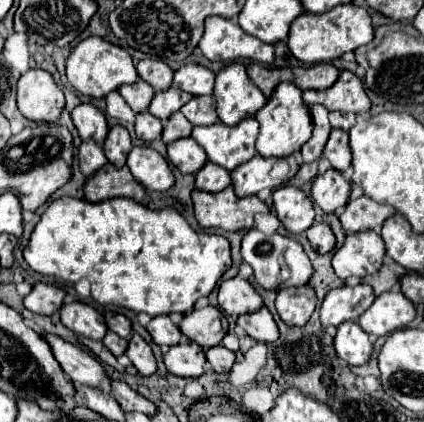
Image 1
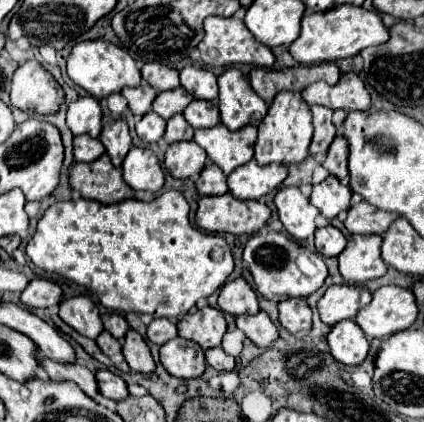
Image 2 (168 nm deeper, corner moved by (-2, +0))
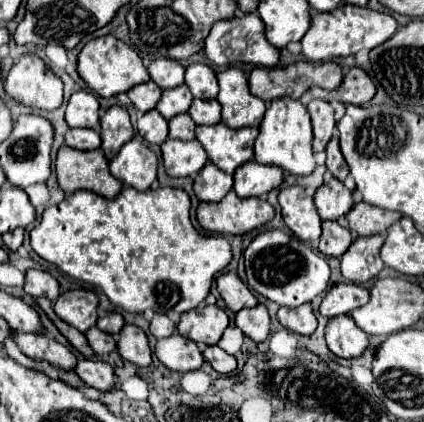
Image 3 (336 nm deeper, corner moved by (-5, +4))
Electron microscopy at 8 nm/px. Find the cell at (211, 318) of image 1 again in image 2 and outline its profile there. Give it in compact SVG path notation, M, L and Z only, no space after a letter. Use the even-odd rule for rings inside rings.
M204 306L196 312L188 312L178 322L178 336L196 342L202 350L220 346L220 340L226 332L226 320L218 308Z

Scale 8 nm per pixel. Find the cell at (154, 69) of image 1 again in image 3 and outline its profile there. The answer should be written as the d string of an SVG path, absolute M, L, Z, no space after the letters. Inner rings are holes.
M157 58L149 64L149 76L151 80L161 88L161 90L167 90L167 88L175 88L179 84L183 84L183 74L185 74L185 68L177 62L177 60L169 60L169 58Z

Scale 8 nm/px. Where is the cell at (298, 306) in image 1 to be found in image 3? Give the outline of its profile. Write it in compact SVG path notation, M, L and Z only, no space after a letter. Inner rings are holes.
M301 304L297 308L279 308L277 318L281 322L281 326L285 326L291 332L297 334L313 334L317 328L317 318L313 314L311 304Z

